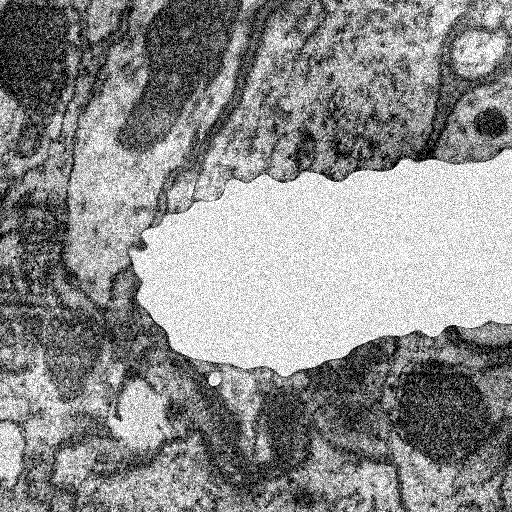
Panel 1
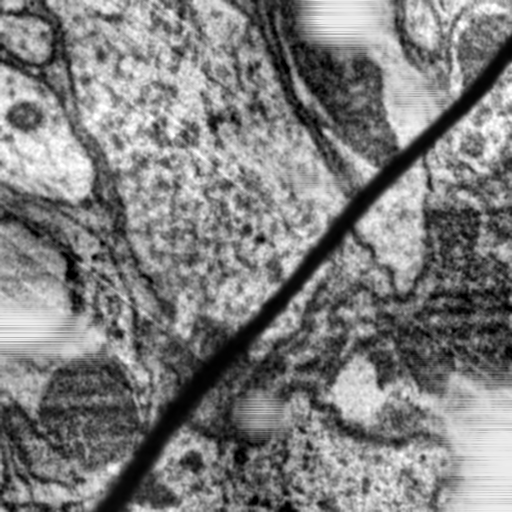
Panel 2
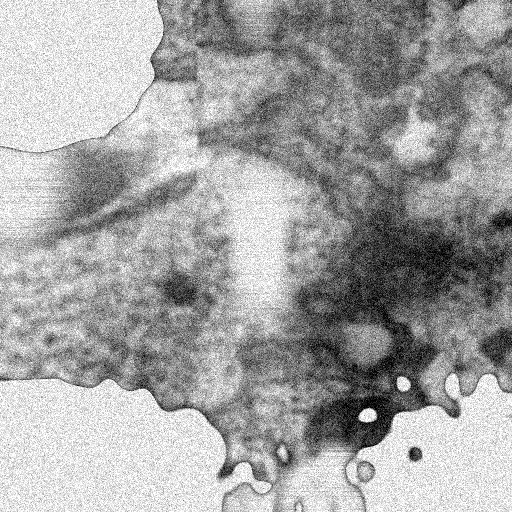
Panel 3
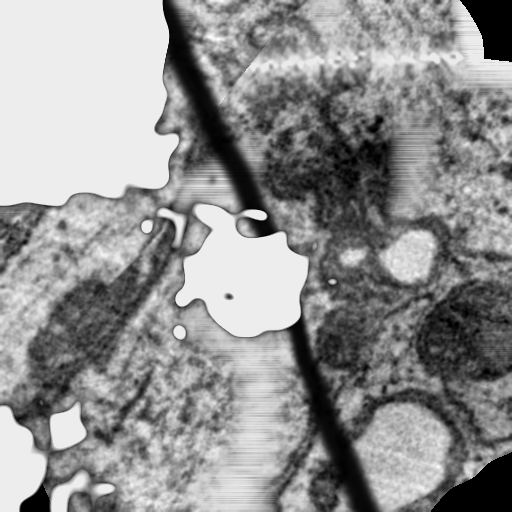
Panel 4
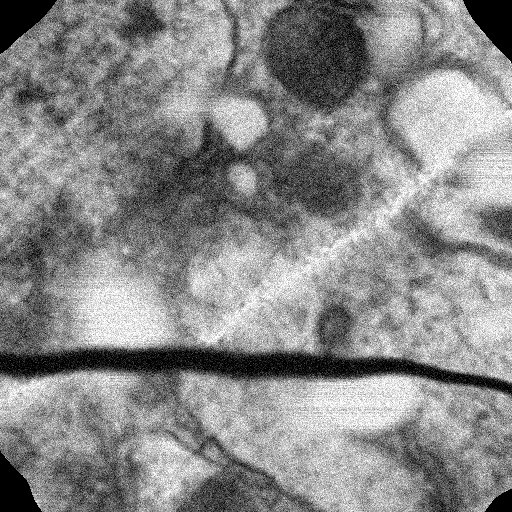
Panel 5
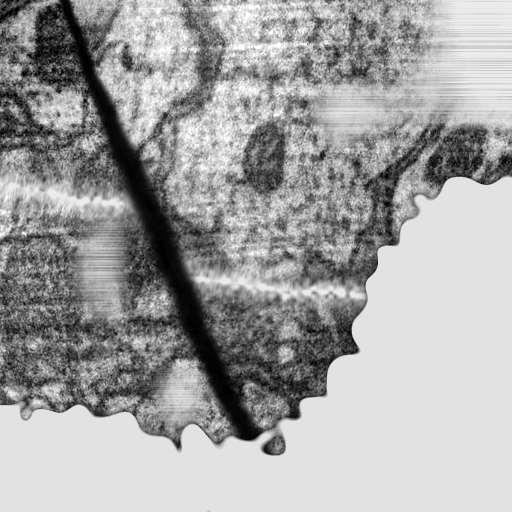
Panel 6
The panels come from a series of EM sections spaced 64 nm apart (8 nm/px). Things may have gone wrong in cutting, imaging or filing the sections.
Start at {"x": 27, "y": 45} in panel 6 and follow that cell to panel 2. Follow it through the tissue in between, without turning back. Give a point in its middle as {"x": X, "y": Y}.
{"x": 498, "y": 90}

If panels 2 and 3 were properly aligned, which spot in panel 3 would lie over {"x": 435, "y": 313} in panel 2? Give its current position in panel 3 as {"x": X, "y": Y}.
{"x": 351, "y": 51}

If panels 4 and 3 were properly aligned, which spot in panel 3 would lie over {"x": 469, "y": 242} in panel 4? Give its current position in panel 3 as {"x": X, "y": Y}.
{"x": 416, "y": 371}

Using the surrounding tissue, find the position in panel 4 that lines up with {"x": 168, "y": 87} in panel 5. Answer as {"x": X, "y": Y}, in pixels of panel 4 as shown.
{"x": 452, "y": 186}

